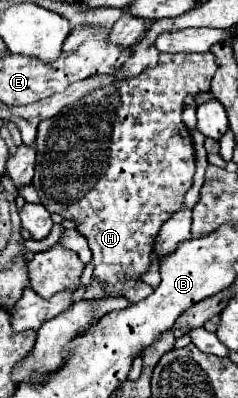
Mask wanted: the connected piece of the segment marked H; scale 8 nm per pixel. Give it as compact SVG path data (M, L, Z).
M178 52L178 54L162 54L158 60L158 66L154 68L146 68L140 76L136 78L126 78L122 80L122 84L114 84L114 86L104 86L94 90L92 94L80 98L78 102L66 106L66 110L62 110L60 114L56 114L50 120L42 120L42 124L38 126L38 136L36 136L36 172L34 172L34 188L40 196L40 202L48 208L48 212L58 212L62 218L70 218L76 222L76 230L88 240L88 246L92 250L94 256L94 278L102 280L108 284L108 292L112 294L120 294L126 296L132 304L140 302L142 298L148 298L154 288L150 284L144 284L140 280L136 280L142 272L148 270L150 262L152 262L152 248L158 236L160 226L182 208L184 202L184 194L188 192L188 188L192 186L192 176L194 176L194 146L192 146L192 136L188 132L188 128L182 122L182 110L184 110L184 96L192 94L200 94L200 92L208 92L210 90L210 78L214 76L214 72L218 70L216 62L214 62L214 54L212 52L191 53Z

